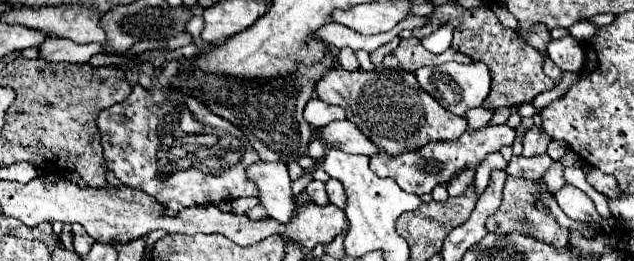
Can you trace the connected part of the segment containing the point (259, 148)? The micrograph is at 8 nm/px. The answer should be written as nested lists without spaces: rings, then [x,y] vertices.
[[[326,53],[322,61],[306,67],[298,65],[294,73],[270,79],[244,79],[222,73],[204,73],[198,67],[184,67],[170,77],[170,89],[182,95],[190,95],[206,105],[214,115],[236,125],[250,145],[264,161],[284,161],[286,165],[302,155],[308,155],[308,143],[312,141],[312,127],[306,125],[302,111],[314,97],[316,81],[334,67],[334,55]]]

